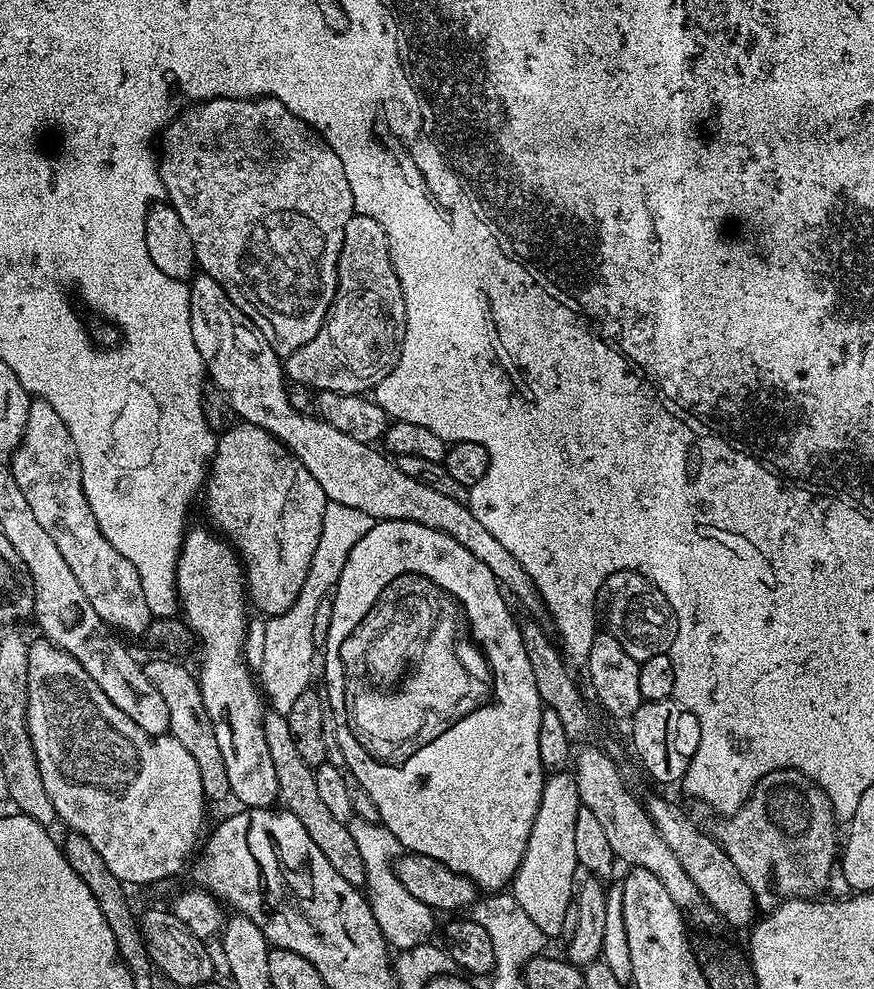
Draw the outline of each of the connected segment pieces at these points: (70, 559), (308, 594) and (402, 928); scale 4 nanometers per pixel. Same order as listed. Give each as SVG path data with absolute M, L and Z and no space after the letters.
M33 399L30 414L26 418L24 437L15 452L11 453L10 467L14 482L18 482L30 510L34 510L34 518L38 518L40 525L46 529L46 534L54 538L62 558L66 558L66 566L74 570L74 578L78 578L78 586L82 586L86 598L90 598L90 606L94 606L98 618L102 618L105 625L117 633L129 632L132 636L140 636L144 632L145 635L151 629L154 617L150 606L146 606L146 594L142 594L142 578L138 570L134 570L132 563L126 562L126 558L122 558L122 554L118 554L118 550L114 550L114 546L106 542L102 530L98 530L98 522L82 490L80 459L78 450L74 450L70 430L66 430L62 418L58 418L54 406L50 406L45 400Z
M329 503L322 514L322 534L318 534L318 547L310 558L310 570L306 570L306 582L302 582L302 591L298 598L294 598L294 606L286 610L281 616L269 616L264 628L264 649L260 652L260 672L258 668L258 680L262 685L262 695L270 705L271 711L287 713L290 706L306 691L312 681L312 663L318 660L318 642L314 638L314 613L317 612L322 598L331 596L342 569L346 567L346 558L350 558L350 550L366 538L374 521L370 514L362 514L362 510L354 510L354 506L342 506L341 504Z
M359 818L349 823L348 829L362 854L362 866L366 866L364 884L368 904L372 907L372 913L384 939L396 950L429 943L433 939L432 931L436 928L438 916L433 908L426 906L426 902L418 902L418 898L414 898L414 894L410 894L396 876L394 865L402 856L398 838L394 838L394 834L390 834L390 830L383 824Z

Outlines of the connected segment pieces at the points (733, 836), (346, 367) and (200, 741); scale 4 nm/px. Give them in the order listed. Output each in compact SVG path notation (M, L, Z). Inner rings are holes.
M779 768L759 780L742 807L723 817L714 830L716 843L738 866L738 874L746 878L746 886L756 899L757 909L771 910L782 900L816 898L827 889L838 864L838 817L832 813L828 795L806 774L793 768Z
M354 214L346 222L342 238L338 282L330 310L318 334L283 361L284 375L292 384L303 384L316 392L364 394L391 372L403 342L404 299L390 262L386 230L374 218Z
M144 660L142 667L146 678L154 682L154 690L162 694L166 708L170 710L168 732L198 762L198 774L202 774L202 788L209 801L229 799L230 777L226 774L226 761L222 758L222 749L218 747L216 726L210 722L210 714L202 702L202 690L199 679L192 676L176 660Z

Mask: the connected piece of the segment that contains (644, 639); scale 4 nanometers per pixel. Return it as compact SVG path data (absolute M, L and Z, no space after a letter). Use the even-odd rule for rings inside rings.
M618 570L610 574L606 582L602 582L596 595L596 610L603 627L614 638L618 638L622 650L626 650L630 658L641 661L654 658L654 654L662 654L671 649L676 637L676 616L672 612L670 602L666 602L666 594L662 594L662 590L658 590L658 586L651 584L642 574L630 570Z

